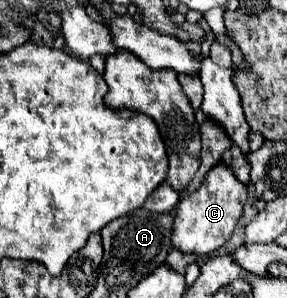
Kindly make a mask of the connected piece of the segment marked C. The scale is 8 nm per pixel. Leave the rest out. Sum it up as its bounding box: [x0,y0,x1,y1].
[173,162,247,256]

